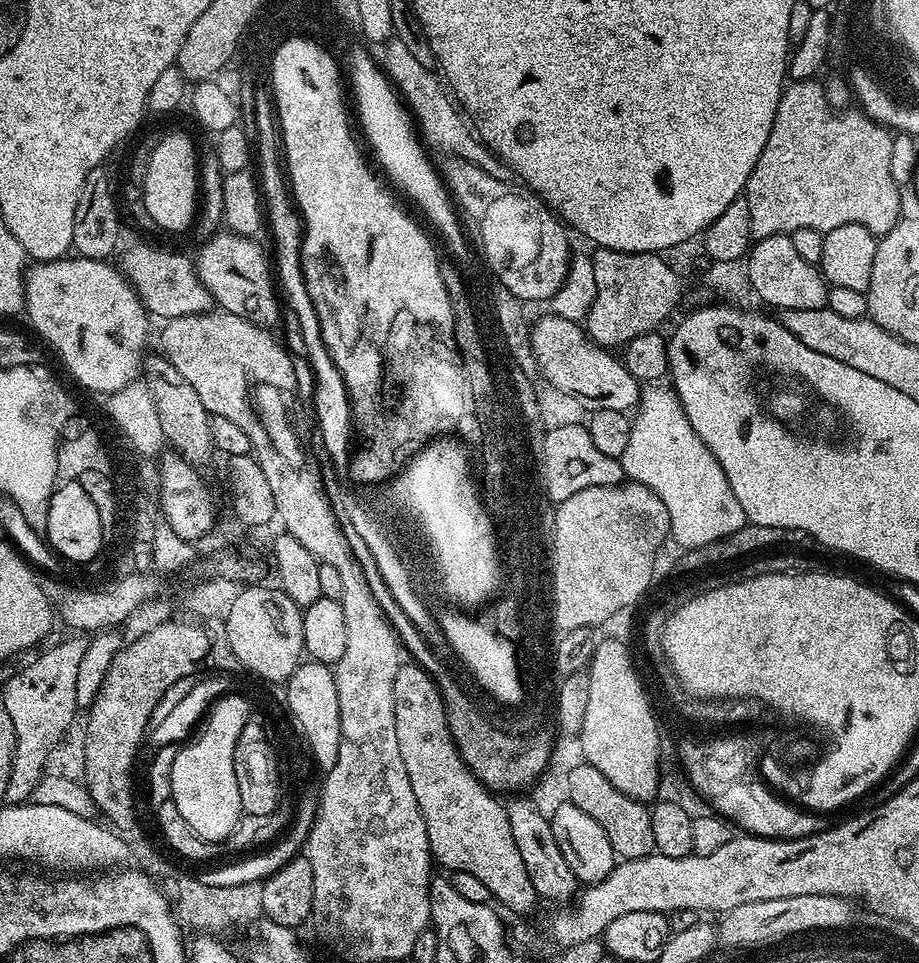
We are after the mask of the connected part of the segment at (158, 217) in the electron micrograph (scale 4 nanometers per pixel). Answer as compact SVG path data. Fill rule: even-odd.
M172 132L153 143L150 166L146 166L143 197L146 210L156 223L157 229L168 232L184 232L196 216L196 191L200 188L198 173L198 148L188 136Z

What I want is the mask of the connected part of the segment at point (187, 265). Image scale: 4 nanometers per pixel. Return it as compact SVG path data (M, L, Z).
M138 244L125 252L124 260L120 264L145 311L155 319L158 317L167 322L175 317L204 313L213 307L212 296L198 278L195 263L190 256Z

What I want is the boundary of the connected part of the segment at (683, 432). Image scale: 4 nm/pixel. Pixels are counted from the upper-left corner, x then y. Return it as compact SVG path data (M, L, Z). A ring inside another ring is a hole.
M648 386L641 391L640 402L632 420L630 442L626 442L626 450L622 450L618 459L625 477L631 483L654 490L662 506L666 506L666 514L670 518L671 543L676 543L680 550L701 548L724 540L744 527L746 523L744 511L742 506L738 506L738 498L734 498L734 490L730 490L730 482L726 482L722 466L690 426L675 391L668 386L660 387L664 386Z

